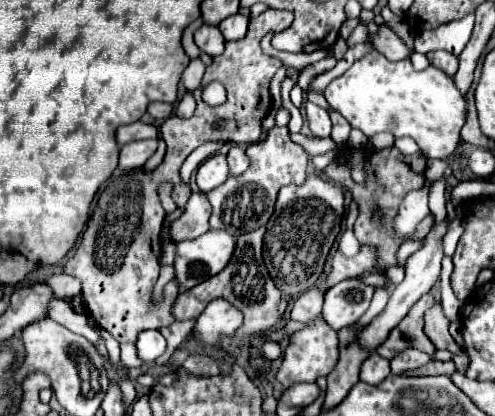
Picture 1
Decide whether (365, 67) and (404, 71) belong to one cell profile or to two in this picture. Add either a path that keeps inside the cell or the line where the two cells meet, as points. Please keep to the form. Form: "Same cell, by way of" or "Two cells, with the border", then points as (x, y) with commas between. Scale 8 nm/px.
Same cell, by way of (399, 74)

